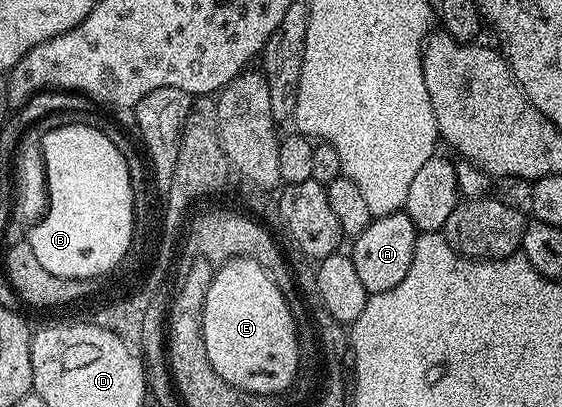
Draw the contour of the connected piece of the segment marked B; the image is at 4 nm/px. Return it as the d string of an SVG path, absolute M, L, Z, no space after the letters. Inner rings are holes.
M76 123L59 127L41 140L45 153L49 205L27 240L51 275L98 279L129 257L133 189L124 155L103 130Z

